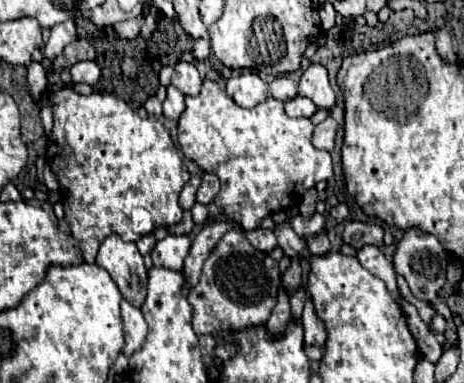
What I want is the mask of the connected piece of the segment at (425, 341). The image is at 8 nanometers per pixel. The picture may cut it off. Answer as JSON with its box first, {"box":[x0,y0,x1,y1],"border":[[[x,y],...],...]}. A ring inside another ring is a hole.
{"box":[399,295,443,363],"border":[[[399,295],[399,305],[401,305],[401,309],[403,309],[405,317],[407,317],[409,331],[413,333],[413,337],[415,337],[419,349],[421,349],[421,355],[423,355],[427,361],[437,363],[437,361],[439,361],[439,355],[443,353],[443,347],[439,345],[439,341],[435,339],[435,335],[431,333],[431,329],[423,323],[423,319],[421,319],[419,313],[417,313],[417,309],[415,309],[409,301],[405,301],[403,295]]]}

